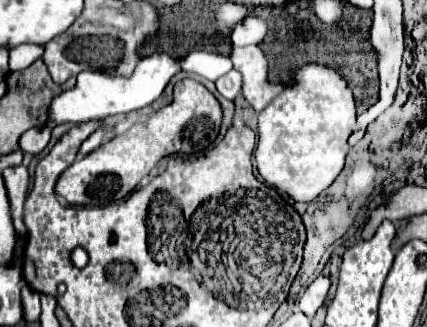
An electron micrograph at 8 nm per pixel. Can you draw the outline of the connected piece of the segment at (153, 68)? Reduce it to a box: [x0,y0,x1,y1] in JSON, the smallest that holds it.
[50,53,180,125]

